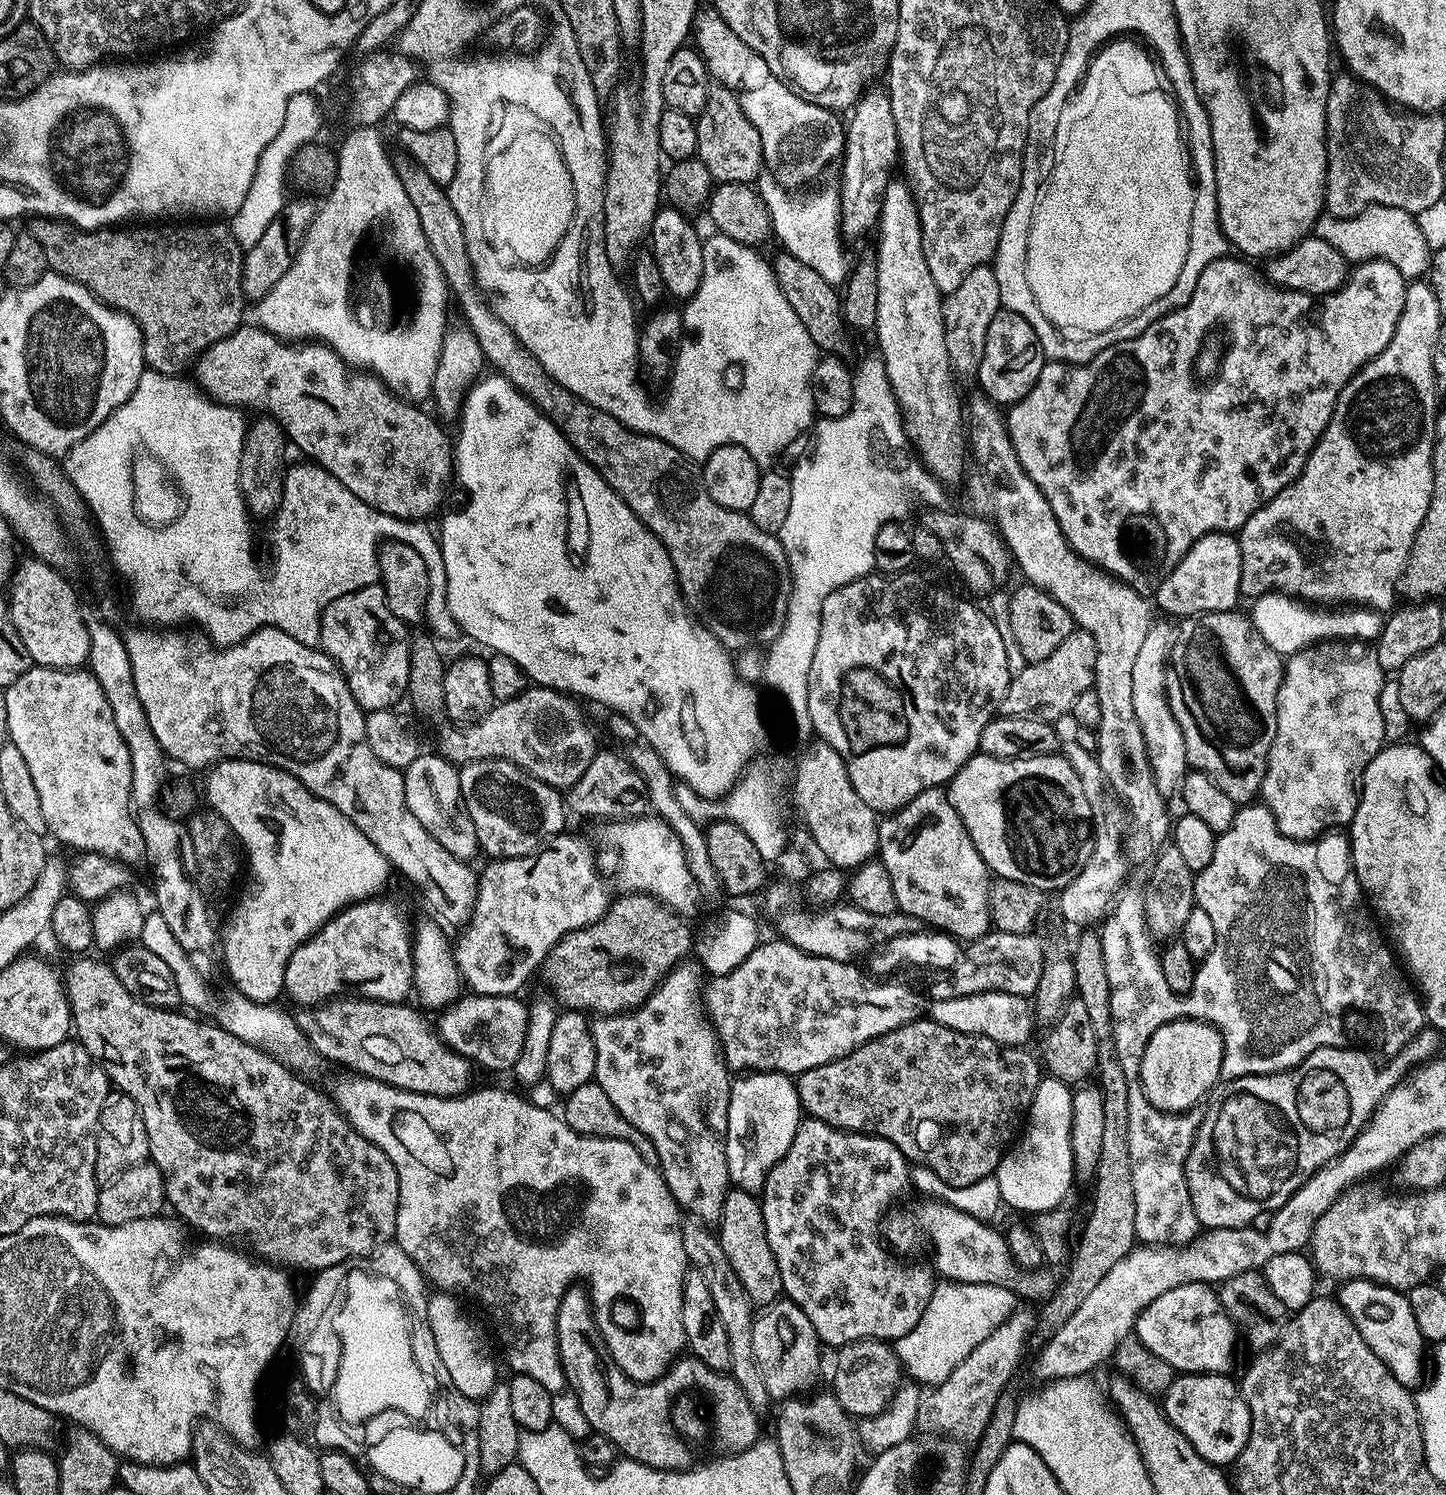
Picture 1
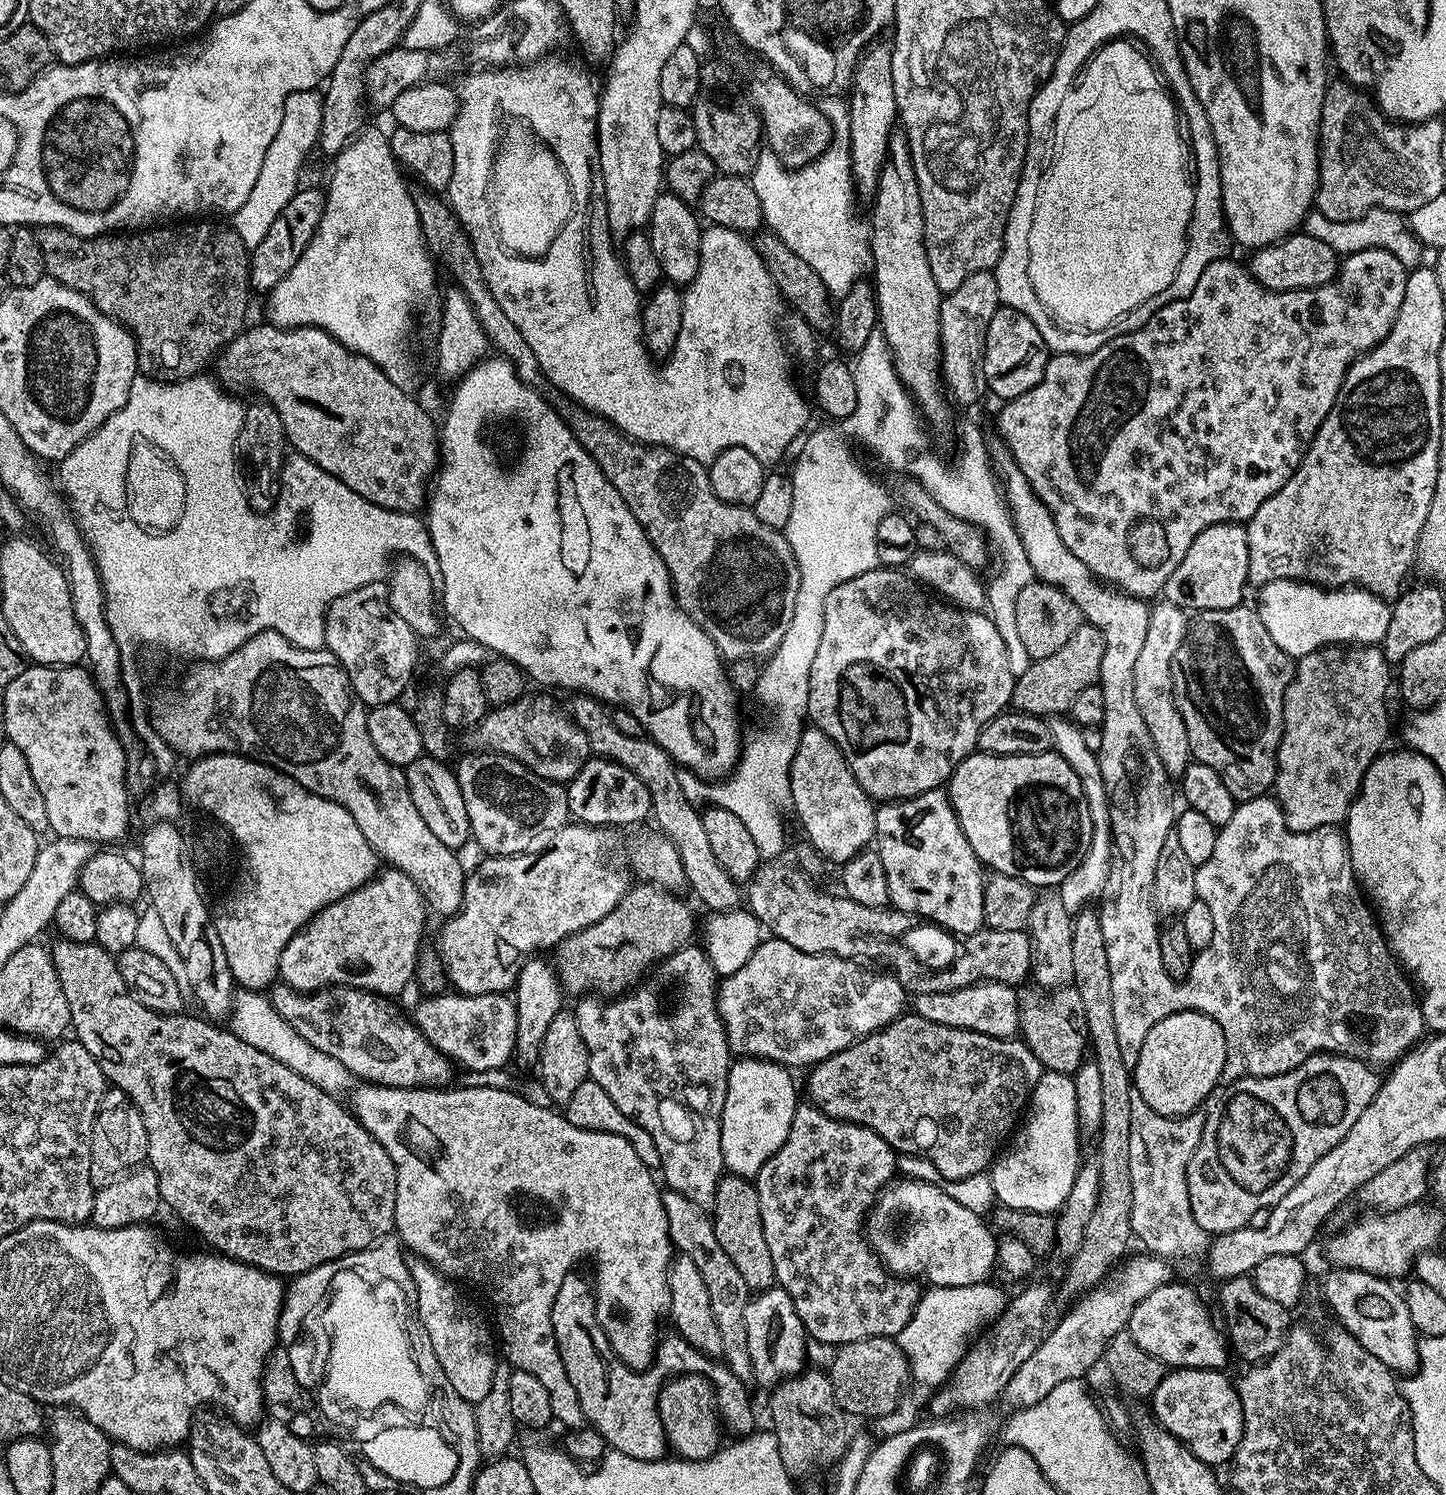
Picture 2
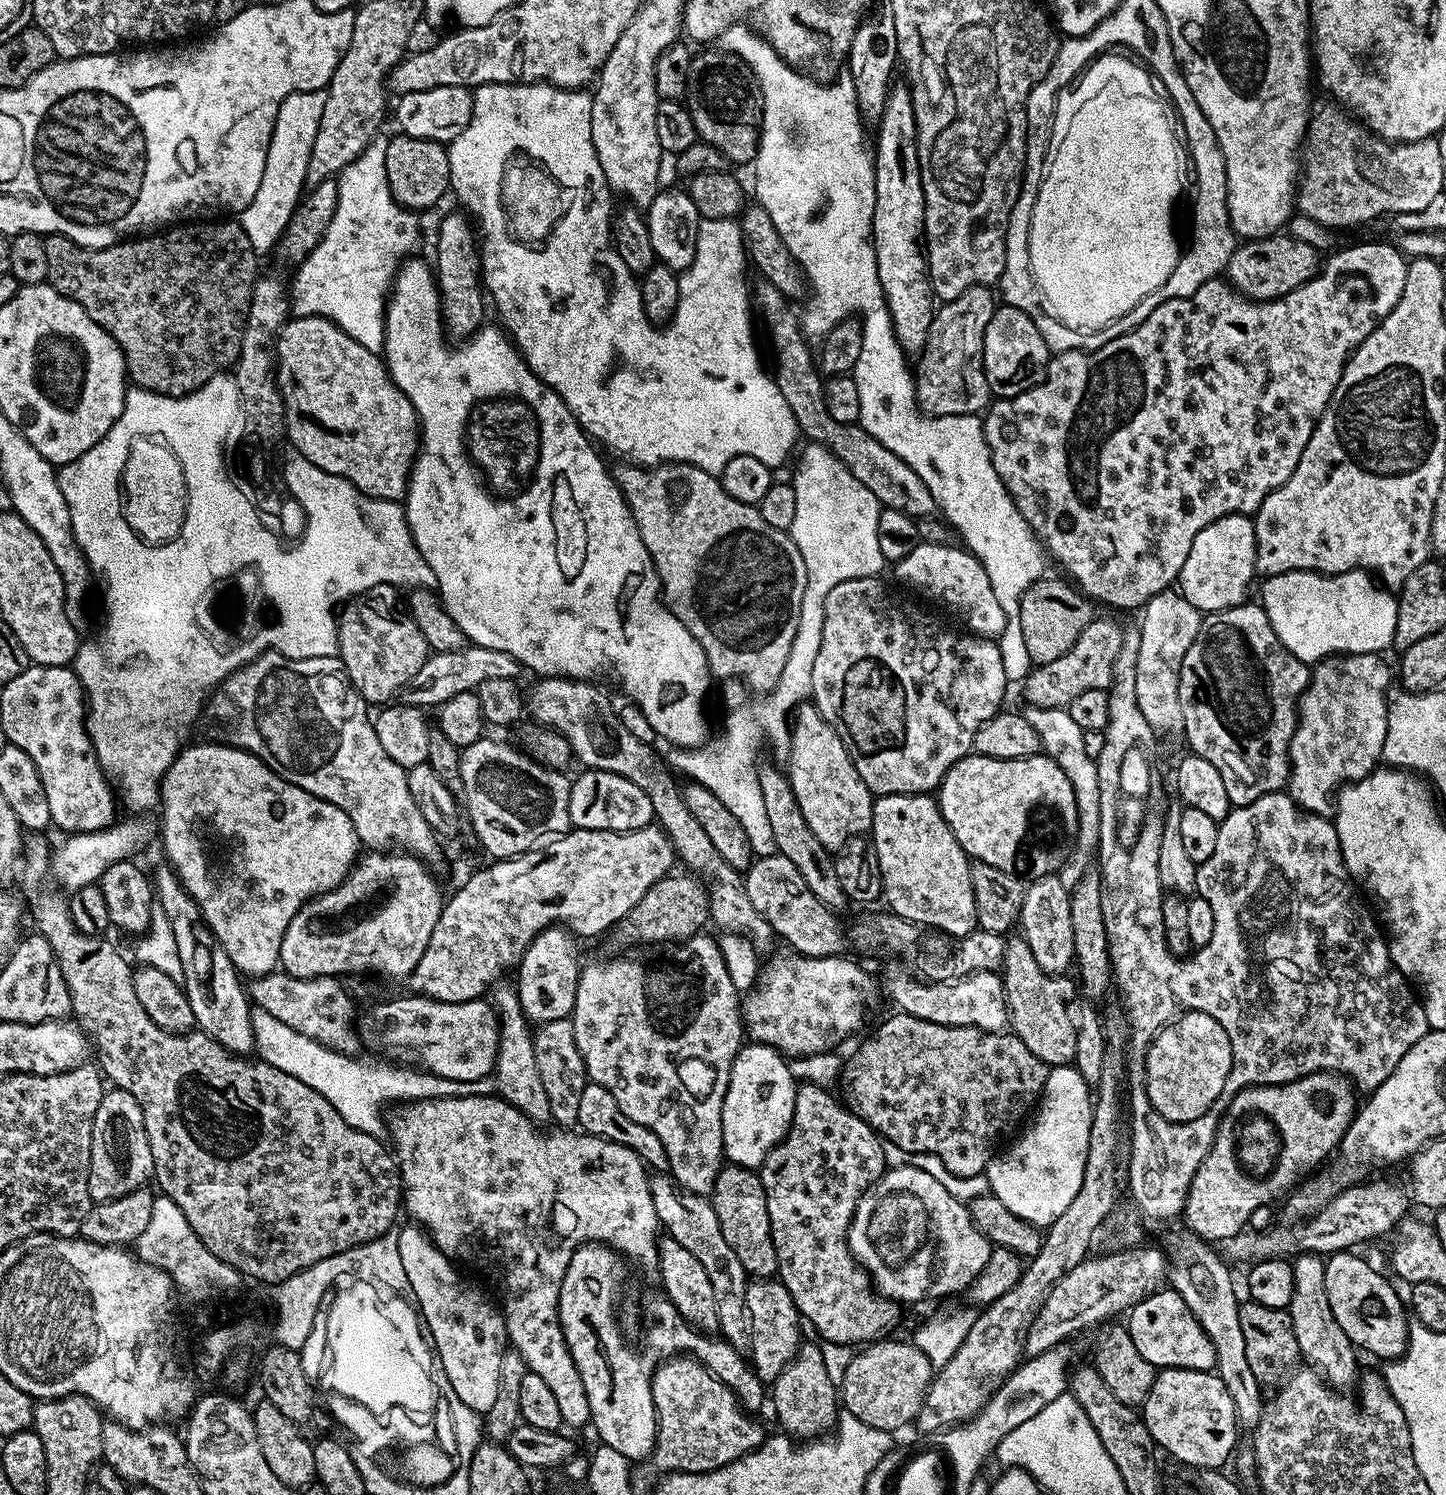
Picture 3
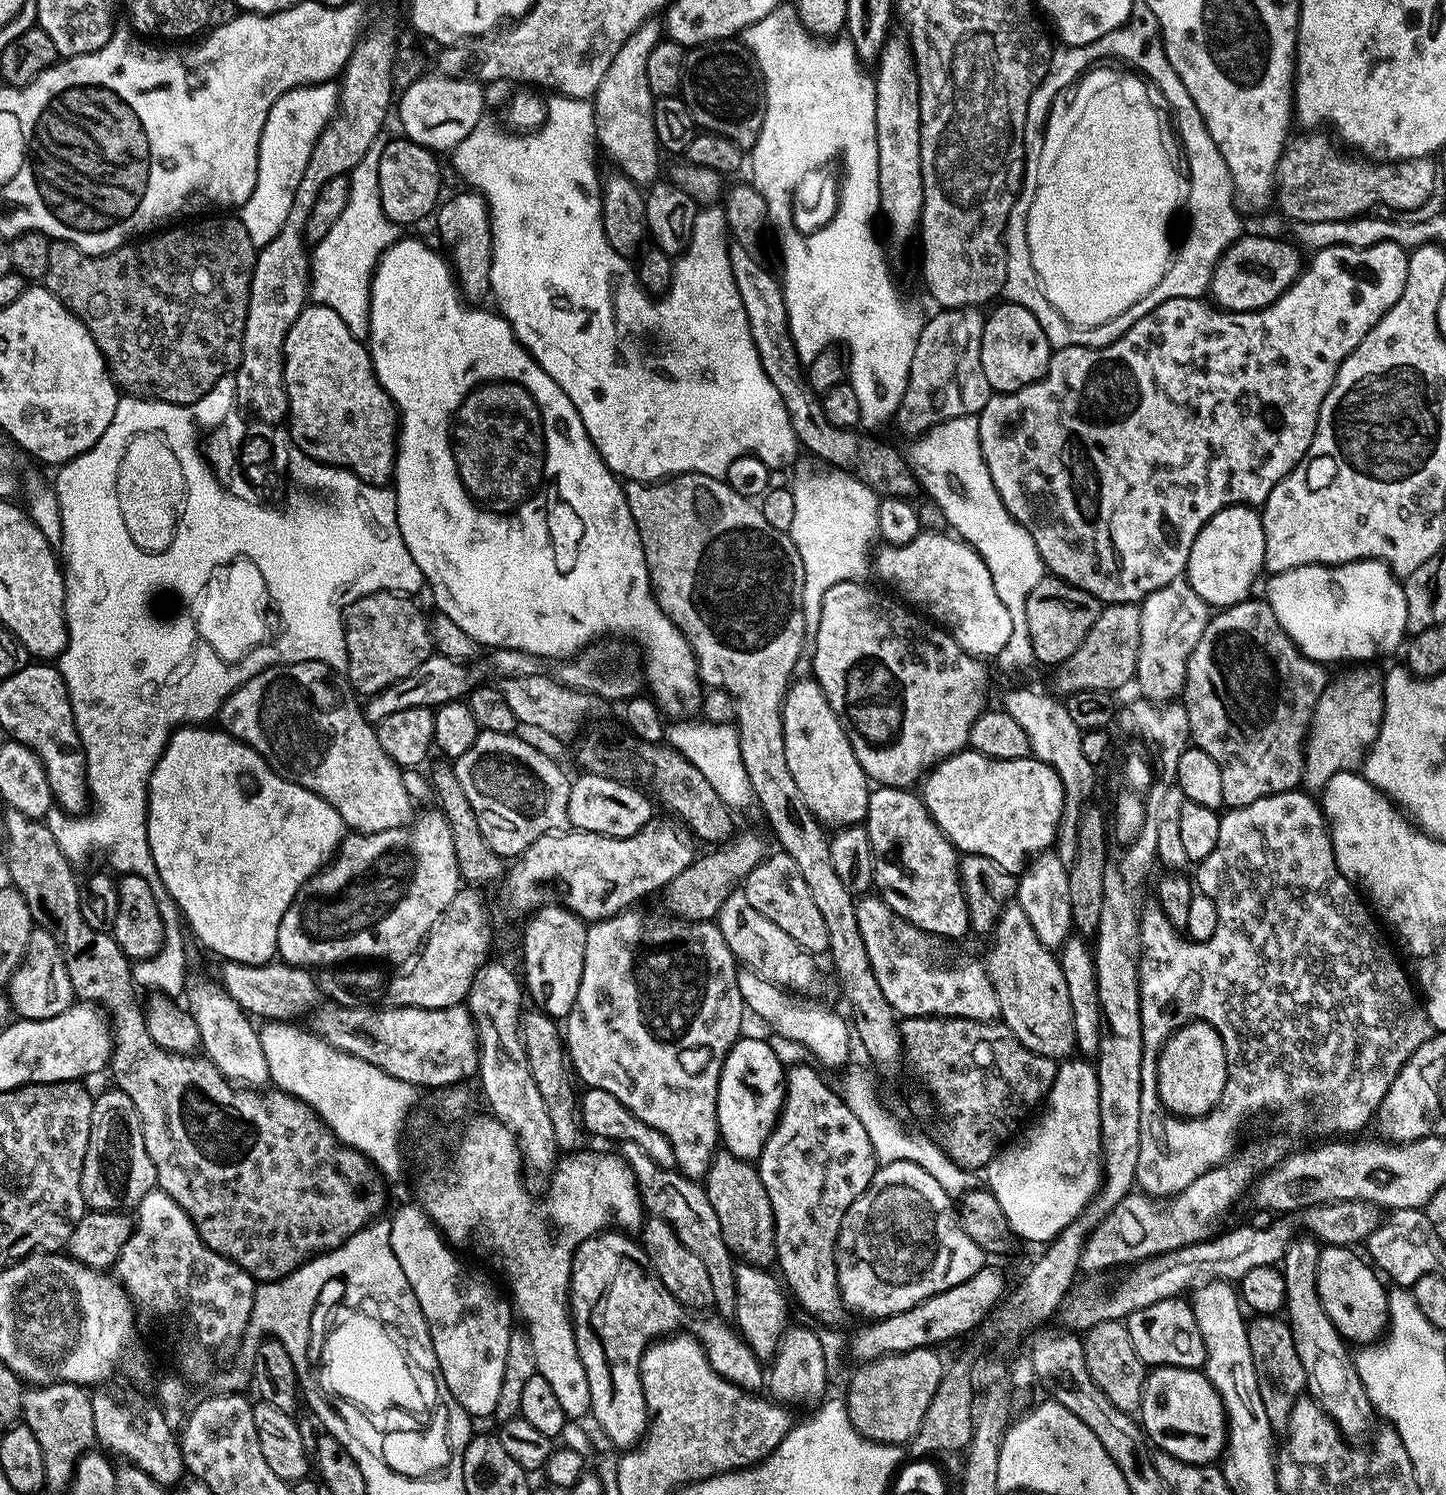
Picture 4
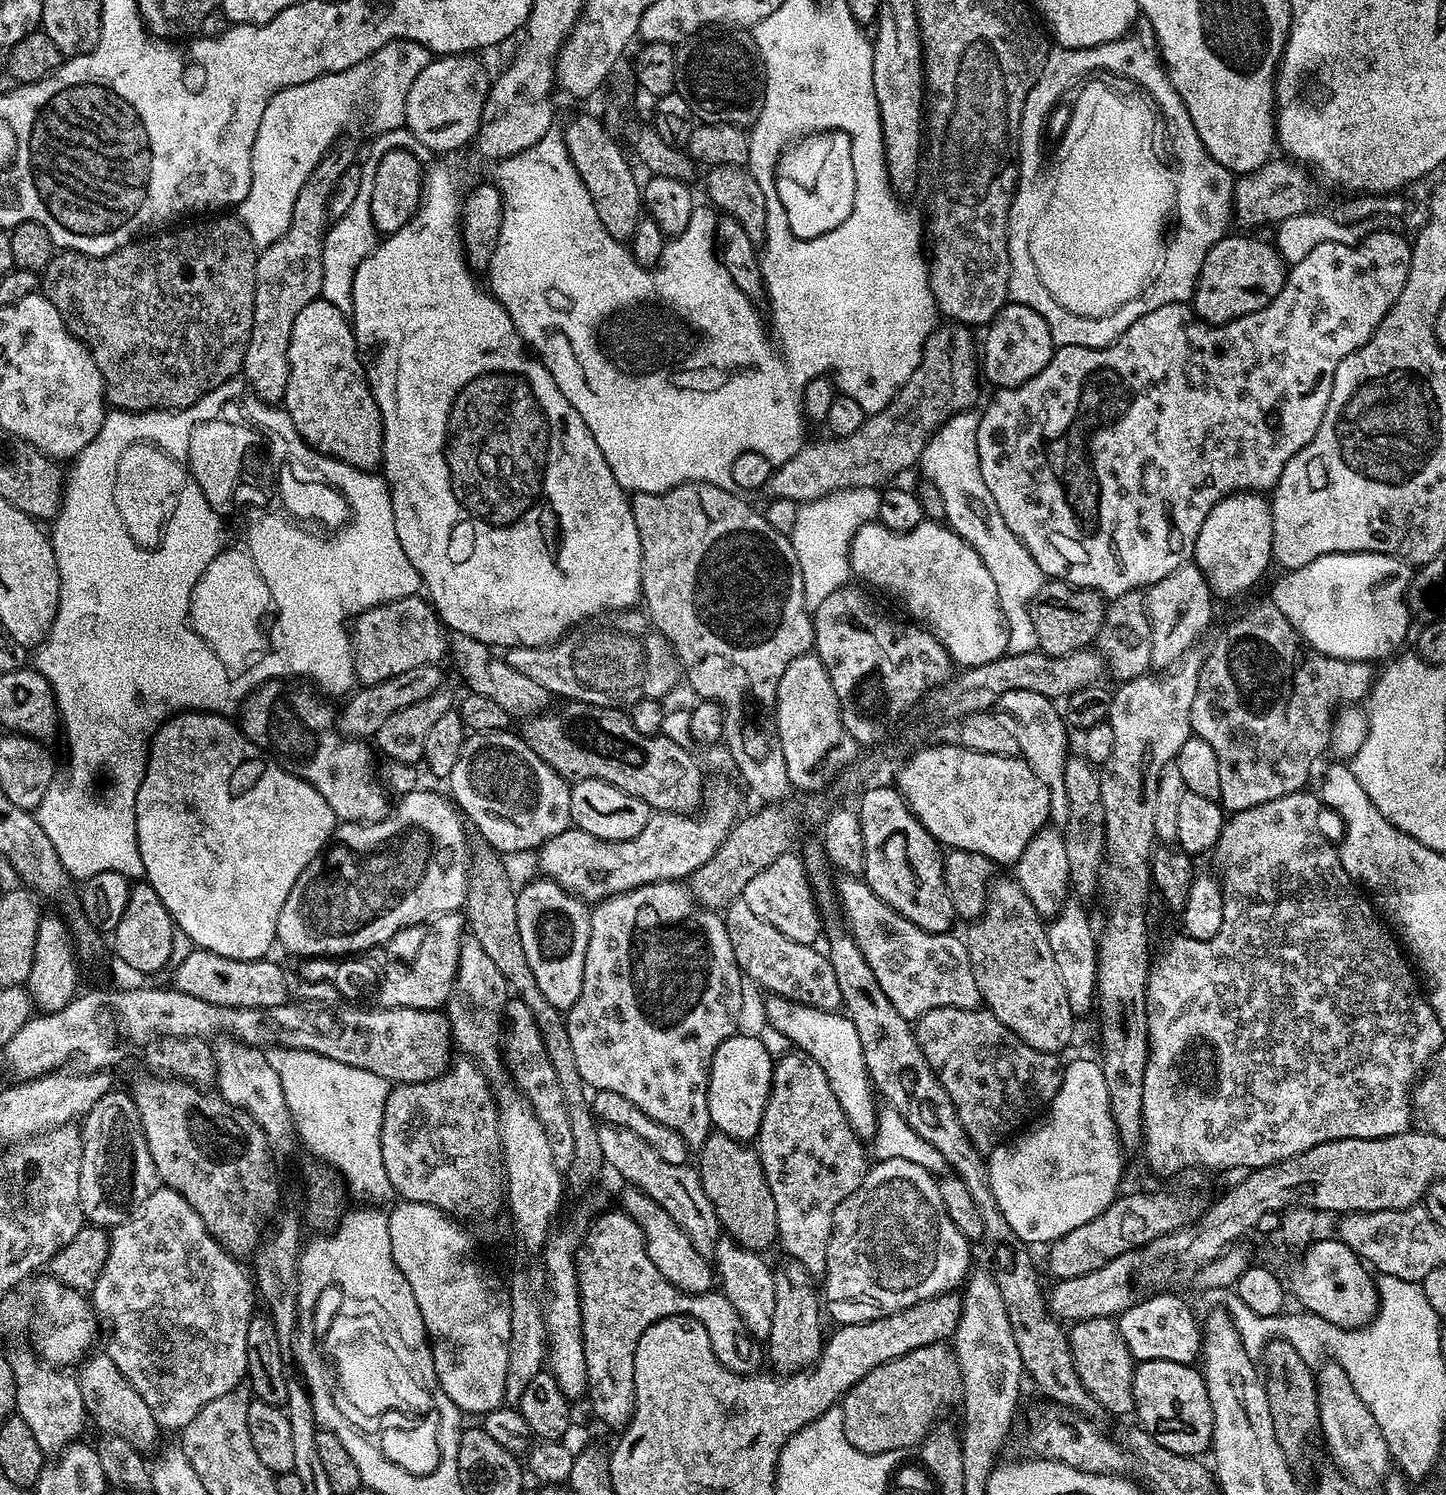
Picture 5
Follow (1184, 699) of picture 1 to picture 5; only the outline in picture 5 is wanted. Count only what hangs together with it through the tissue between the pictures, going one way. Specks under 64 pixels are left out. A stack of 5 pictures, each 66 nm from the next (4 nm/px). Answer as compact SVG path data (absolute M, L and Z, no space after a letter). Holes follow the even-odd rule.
M1275 603L1256 604L1241 620L1236 620L1216 641L1212 649L1207 650L1204 664L1201 666L1201 674L1198 678L1197 694L1194 695L1192 708L1192 731L1201 736L1214 749L1214 755L1218 758L1218 779L1222 785L1220 791L1220 803L1225 813L1231 814L1250 810L1254 806L1262 806L1262 802L1274 802L1274 798L1282 798L1286 794L1305 791L1309 787L1308 779L1312 776L1312 767L1316 759L1323 752L1327 753L1332 741L1332 722L1341 706L1360 702L1371 693L1373 683L1378 675L1377 669L1367 660L1339 660L1333 656L1322 654L1316 648L1310 648L1304 643L1296 627L1282 614L1282 610L1276 608Z

